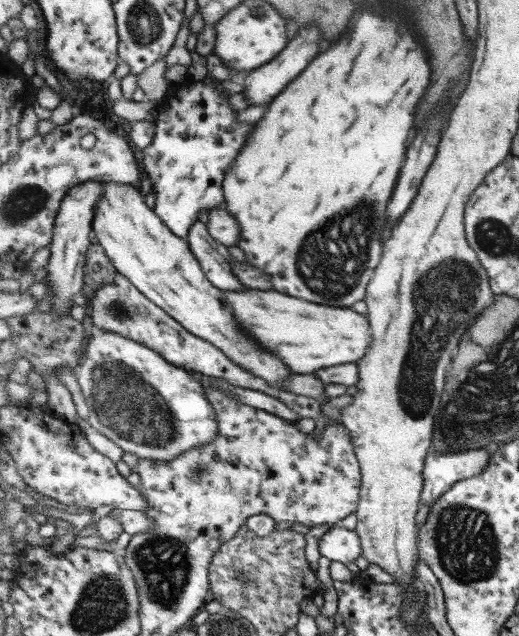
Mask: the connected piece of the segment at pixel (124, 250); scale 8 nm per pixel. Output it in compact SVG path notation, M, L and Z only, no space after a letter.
M113 181L103 182L103 184L105 184L105 195L103 195L99 209L97 209L95 233L99 243L106 249L118 271L129 277L147 297L157 302L157 305L160 305L169 315L177 318L177 321L180 321L191 333L217 345L221 352L224 352L235 364L255 376L262 377L269 383L270 387L281 392L290 392L288 384L292 381L292 377L297 375L296 372L289 365L286 365L283 358L274 355L271 350L263 348L259 338L245 328L245 324L237 318L237 314L229 307L225 291L219 289L205 273L188 240L173 232L161 219L160 214L147 205L141 191L133 187L132 184L121 184Z

